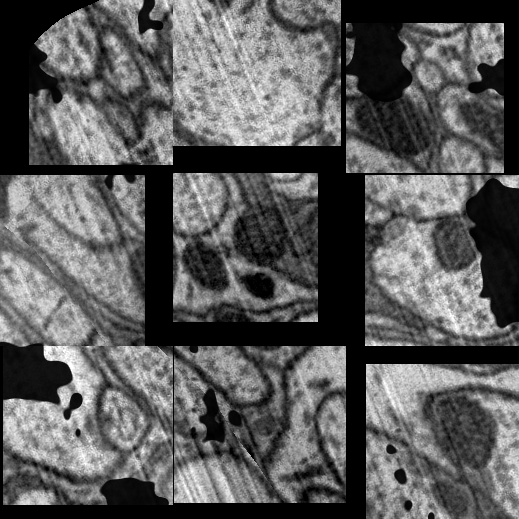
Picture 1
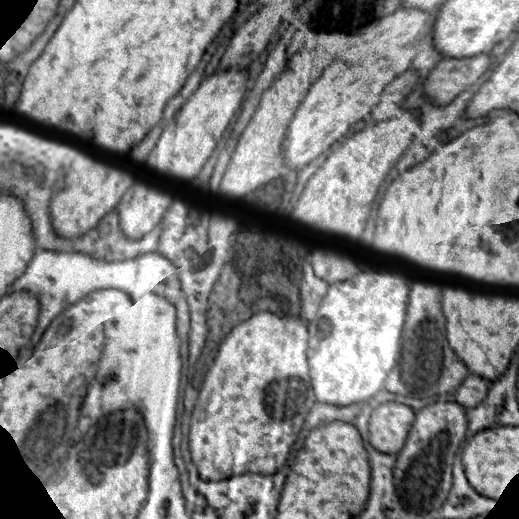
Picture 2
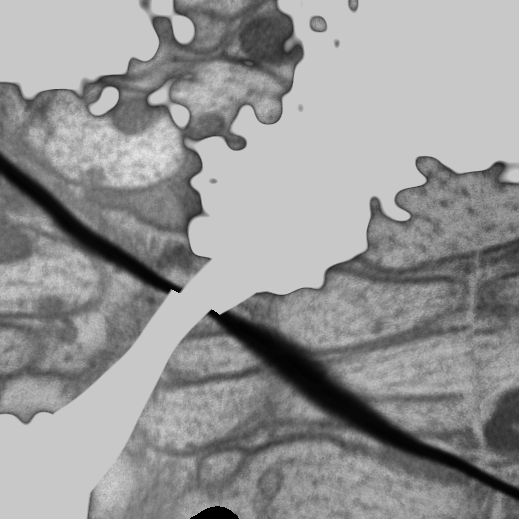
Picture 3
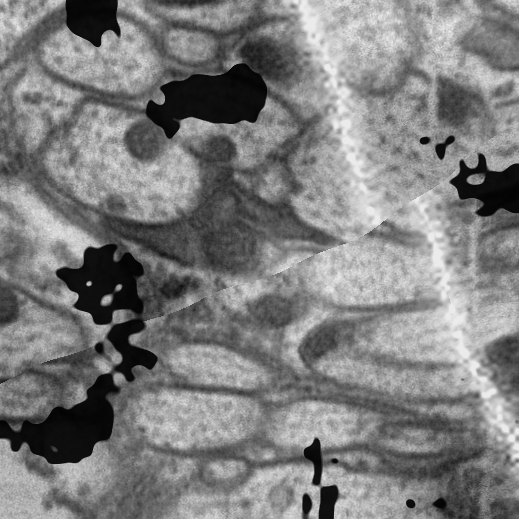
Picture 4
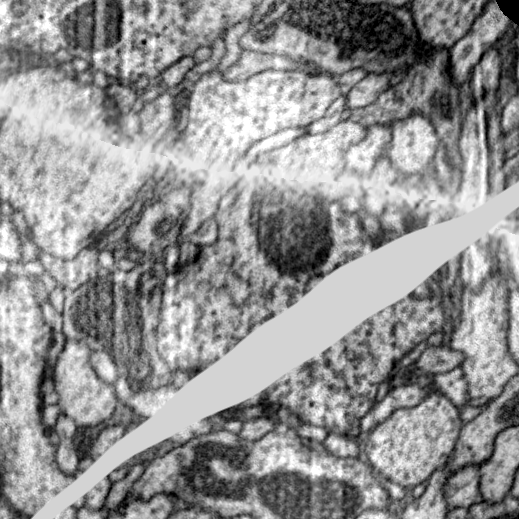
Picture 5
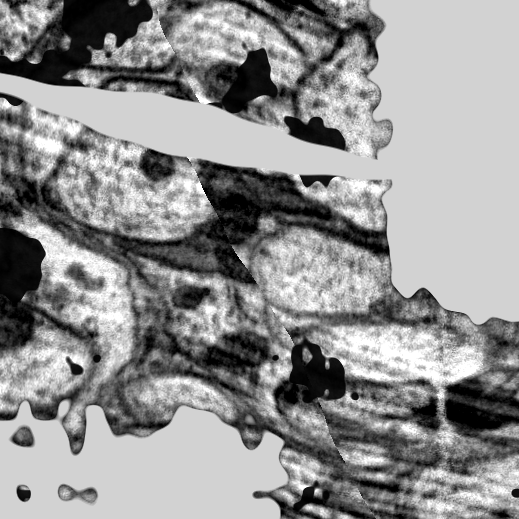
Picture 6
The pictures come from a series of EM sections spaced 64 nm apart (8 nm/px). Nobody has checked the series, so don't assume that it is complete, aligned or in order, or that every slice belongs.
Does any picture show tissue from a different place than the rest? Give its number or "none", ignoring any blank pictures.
5

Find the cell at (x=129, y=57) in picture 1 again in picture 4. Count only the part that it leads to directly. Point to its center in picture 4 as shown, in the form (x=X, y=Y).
(x=512, y=246)

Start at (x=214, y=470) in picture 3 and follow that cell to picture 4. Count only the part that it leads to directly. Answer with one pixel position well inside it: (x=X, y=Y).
(x=220, y=470)

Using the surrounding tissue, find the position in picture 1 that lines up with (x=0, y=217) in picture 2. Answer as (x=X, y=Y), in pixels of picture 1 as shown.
(x=201, y=492)

